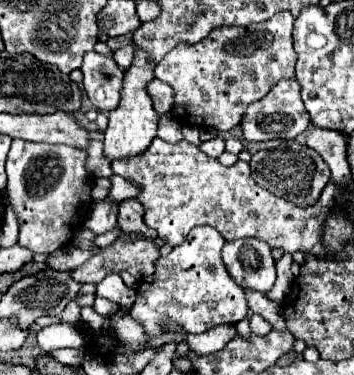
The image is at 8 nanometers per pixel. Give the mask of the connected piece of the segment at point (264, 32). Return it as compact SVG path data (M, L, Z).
M279 12L271 20L249 24L249 26L213 28L209 36L205 36L195 46L187 46L187 44L177 46L173 50L173 56L169 56L167 62L161 64L161 68L155 68L155 76L173 88L175 114L171 108L171 116L175 116L179 124L183 120L183 124L189 122L193 126L213 126L217 130L231 130L233 126L237 126L249 104L261 100L281 78L295 76L297 52L293 48L291 32L293 32L291 12Z

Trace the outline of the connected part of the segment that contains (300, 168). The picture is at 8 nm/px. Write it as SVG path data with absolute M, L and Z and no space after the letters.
M295 140L283 142L279 148L255 152L249 164L251 164L251 176L259 186L267 188L275 196L281 196L281 198L287 198L287 200L295 202L297 206L315 204L321 190L325 188L325 184L331 178L329 176L331 172L327 168L325 160L315 150L311 150L305 144L299 144Z

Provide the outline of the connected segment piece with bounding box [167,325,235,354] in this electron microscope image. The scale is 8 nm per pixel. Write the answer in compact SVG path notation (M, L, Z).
M229 325L216 326L202 334L179 334L169 332L169 342L175 340L175 344L187 344L193 354L211 354L223 350L231 340L235 338L235 328Z

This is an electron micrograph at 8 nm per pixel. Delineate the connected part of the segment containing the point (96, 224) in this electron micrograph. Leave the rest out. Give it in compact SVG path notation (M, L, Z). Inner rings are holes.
M109 198L95 202L91 206L85 226L93 234L107 234L107 232L115 230L117 228L117 204L113 204Z

